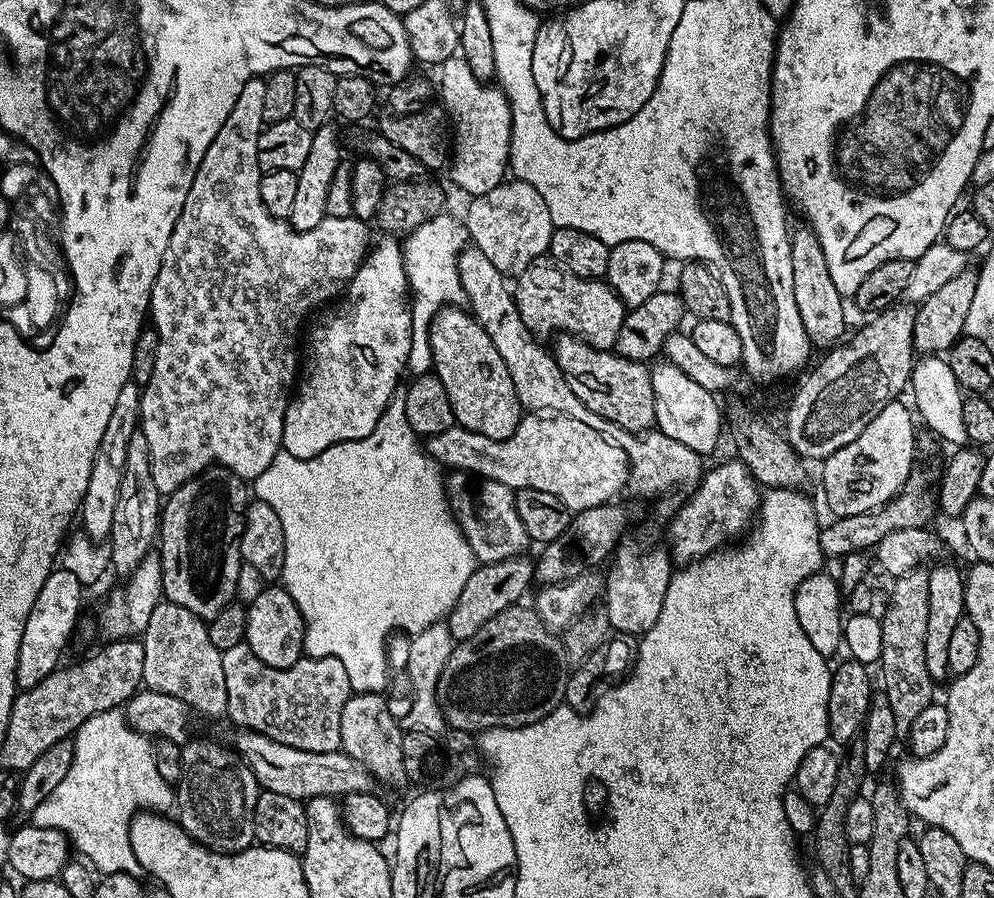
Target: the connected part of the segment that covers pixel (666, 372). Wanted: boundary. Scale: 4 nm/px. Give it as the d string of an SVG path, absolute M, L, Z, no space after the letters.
M670 362L660 363L653 363L650 368L652 389L656 395L655 427L666 434L666 438L674 438L682 442L682 446L690 446L690 450L701 454L714 451L720 444L720 432L722 436L722 408L716 405L717 397L702 390L702 386L682 374L678 366Z

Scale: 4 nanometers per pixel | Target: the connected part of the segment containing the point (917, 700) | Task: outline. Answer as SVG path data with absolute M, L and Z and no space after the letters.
M921 566L909 573L895 577L892 583L892 605L888 613L883 613L882 654L878 668L884 671L882 690L886 698L890 698L890 707L894 710L897 737L907 738L918 714L926 710L926 706L934 703L932 688L934 682L930 678L930 670L926 670L926 621L930 619L930 582L929 569Z

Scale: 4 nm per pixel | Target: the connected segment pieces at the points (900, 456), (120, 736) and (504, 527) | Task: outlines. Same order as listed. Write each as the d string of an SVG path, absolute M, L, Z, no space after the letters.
M893 402L872 419L870 426L850 442L823 461L824 496L833 517L853 516L872 512L900 493L909 476L913 475L912 459L917 459L917 425L912 425L913 413L907 403Z
M111 708L87 719L76 731L72 741L75 746L74 761L71 762L69 773L46 801L30 814L31 823L40 828L63 832L70 839L73 849L77 849L95 871L100 870L101 875L124 872L128 876L139 877L142 869L130 846L132 820L141 810L164 814L174 804L173 785L168 784L162 774L158 774L158 766L154 766L153 741L131 728L128 717L120 708Z
M452 470L447 473L446 487L452 514L480 564L514 558L525 551L524 547L529 547L526 526L522 526L522 518L518 518L516 493L510 486L487 480L485 476L473 476L471 472Z

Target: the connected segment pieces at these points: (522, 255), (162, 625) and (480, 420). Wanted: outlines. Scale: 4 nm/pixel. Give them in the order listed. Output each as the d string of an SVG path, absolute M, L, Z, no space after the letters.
M508 178L494 186L494 190L486 190L486 194L473 196L467 202L467 239L482 250L482 254L486 254L486 258L490 258L505 277L515 277L548 252L554 225L542 194L538 194L532 184L519 178Z
M161 599L154 606L154 614L150 614L150 622L146 622L142 633L144 645L144 671L143 687L145 689L161 692L162 694L174 694L174 698L182 698L192 707L193 713L204 716L223 717L228 710L228 699L226 698L226 674L222 671L222 652L214 642L210 642L210 634L205 621L199 620L186 606L178 606L168 599Z
M449 306L436 313L430 329L430 350L434 374L446 386L446 395L450 398L450 410L454 410L454 418L459 427L474 430L474 434L486 434L486 438L505 440L518 430L522 409L518 402L518 394L514 390L514 378L510 378L510 370L506 362L502 362L502 354L494 350L494 342L490 342L490 334L477 322L471 311L460 306Z

